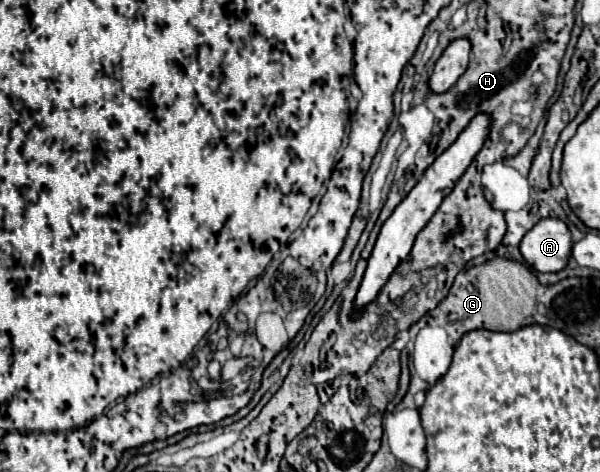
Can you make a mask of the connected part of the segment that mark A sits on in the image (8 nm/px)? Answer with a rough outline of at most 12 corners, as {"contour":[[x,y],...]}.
{"contour":[[540,219],[520,241],[542,273],[566,267],[572,235],[560,219]]}

